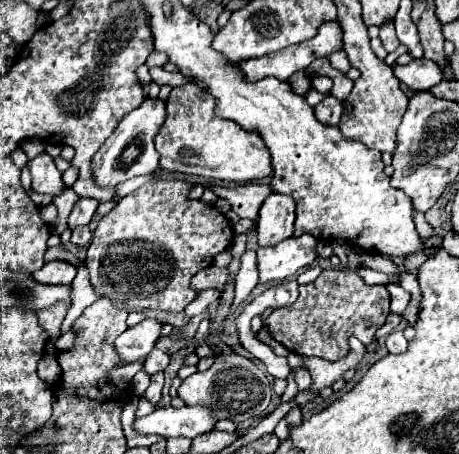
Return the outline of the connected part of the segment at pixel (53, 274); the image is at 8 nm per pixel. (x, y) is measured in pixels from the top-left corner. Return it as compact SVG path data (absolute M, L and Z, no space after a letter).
M54 260L54 262L46 262L36 274L32 274L32 278L40 284L72 284L76 276L76 268L68 262L62 260Z

